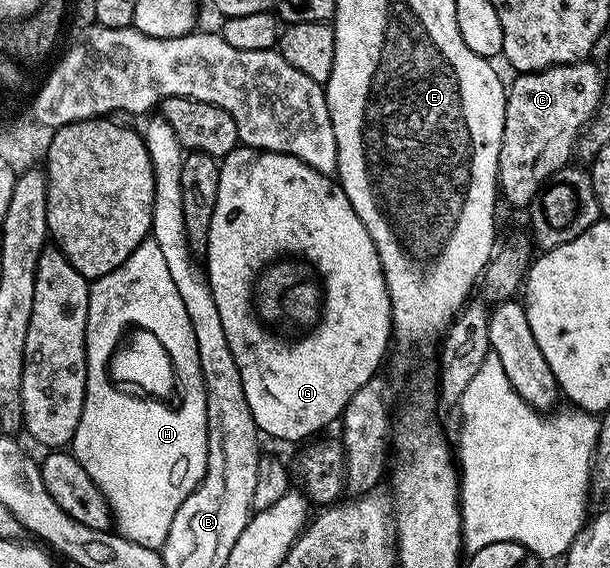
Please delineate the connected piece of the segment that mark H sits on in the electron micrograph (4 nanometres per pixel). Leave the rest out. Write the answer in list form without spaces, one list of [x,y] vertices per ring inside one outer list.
[[[142,240],[121,266],[99,277],[90,290],[87,393],[81,422],[77,422],[73,455],[107,500],[114,531],[129,542],[159,550],[169,534],[169,526],[173,526],[173,514],[193,494],[207,465],[205,390],[197,358],[197,338],[193,338],[189,314],[185,314],[181,294],[177,294],[177,286],[155,240]]]

